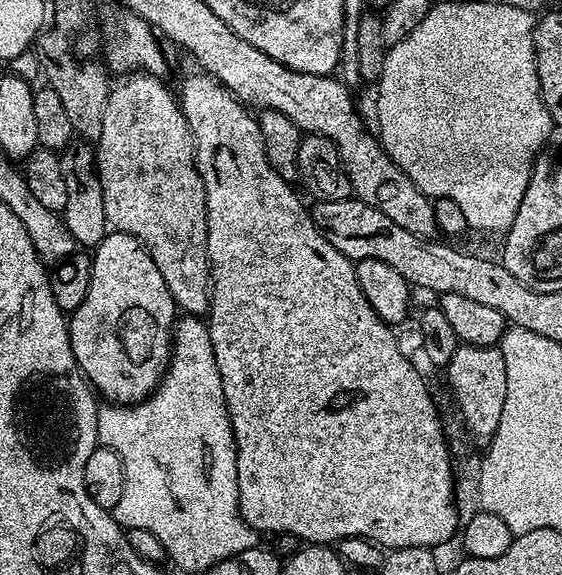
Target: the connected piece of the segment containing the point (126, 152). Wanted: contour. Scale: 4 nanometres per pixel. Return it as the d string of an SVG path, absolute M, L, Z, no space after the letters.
M130 73L113 84L110 96L104 105L104 129L100 129L100 137L96 142L96 166L100 189L104 193L104 213L106 222L113 230L123 231L136 241L146 246L146 251L156 261L156 269L160 269L160 277L164 277L164 285L168 285L168 293L172 293L175 304L185 314L205 316L210 309L210 288L212 276L210 274L210 258L208 257L208 221L206 220L206 190L202 175L198 172L198 161L194 157L194 135L190 132L188 121L184 117L179 100L170 96L169 91L162 85L163 80L145 73Z

